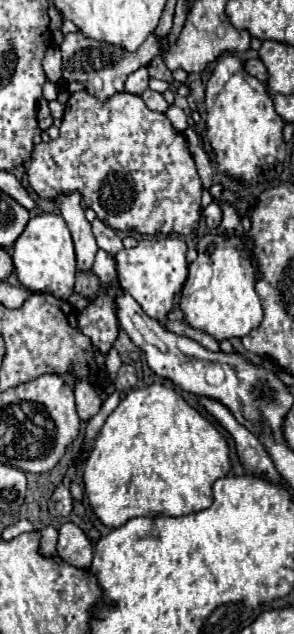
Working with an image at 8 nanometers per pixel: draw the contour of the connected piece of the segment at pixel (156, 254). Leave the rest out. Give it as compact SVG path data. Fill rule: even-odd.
M180 237L140 239L136 247L118 251L116 271L120 287L140 303L144 313L156 321L164 321L174 309L174 301L182 293L182 287L188 279L186 243Z

